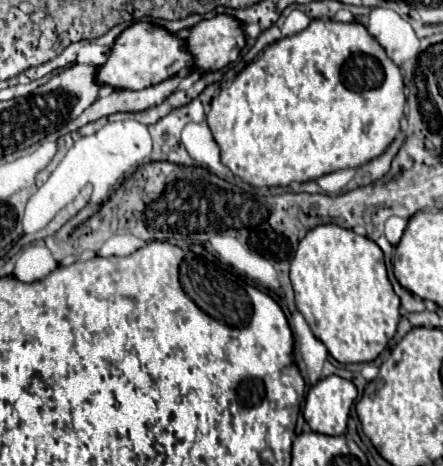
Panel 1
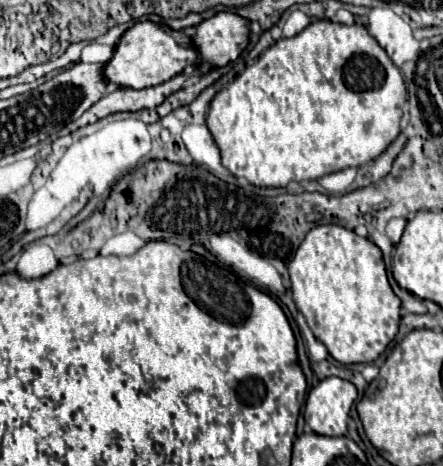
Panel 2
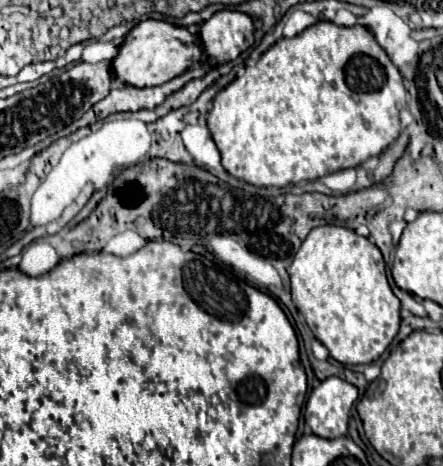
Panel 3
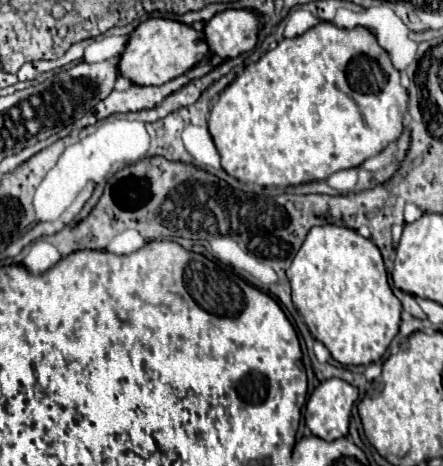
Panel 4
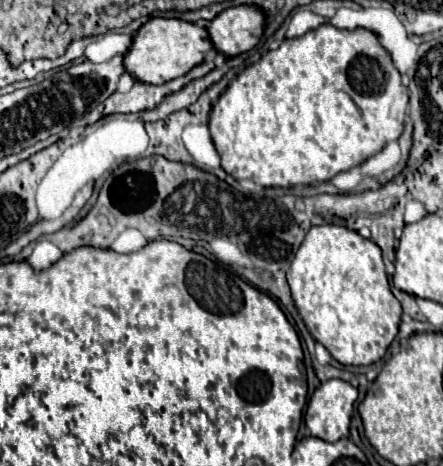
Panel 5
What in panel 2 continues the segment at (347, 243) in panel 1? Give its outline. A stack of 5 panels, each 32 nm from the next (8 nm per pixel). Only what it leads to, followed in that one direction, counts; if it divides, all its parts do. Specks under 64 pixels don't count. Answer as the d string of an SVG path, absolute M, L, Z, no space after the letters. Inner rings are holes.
M336 224L316 226L302 240L288 270L296 308L304 314L310 330L328 348L334 360L342 364L374 362L396 336L400 322L400 298L392 292L382 252L370 238L362 238L356 232Z

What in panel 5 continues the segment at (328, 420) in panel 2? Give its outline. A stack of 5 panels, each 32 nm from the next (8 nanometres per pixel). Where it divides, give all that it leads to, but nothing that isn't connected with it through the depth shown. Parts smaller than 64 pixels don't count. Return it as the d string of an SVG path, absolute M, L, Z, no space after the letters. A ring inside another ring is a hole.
M338 378L322 382L308 400L304 422L312 436L326 442L336 442L348 436L352 404L358 398L358 390Z

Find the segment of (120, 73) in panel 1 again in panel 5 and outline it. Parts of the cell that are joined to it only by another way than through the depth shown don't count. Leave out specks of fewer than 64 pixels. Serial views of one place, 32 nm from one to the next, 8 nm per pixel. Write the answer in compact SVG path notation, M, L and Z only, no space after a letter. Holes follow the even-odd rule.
M150 18L132 36L132 44L124 54L124 72L142 84L164 84L190 72L212 50L206 28L176 20L176 18Z

